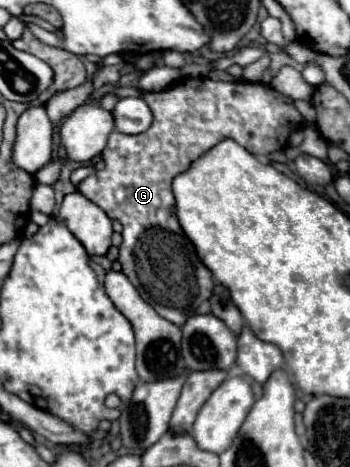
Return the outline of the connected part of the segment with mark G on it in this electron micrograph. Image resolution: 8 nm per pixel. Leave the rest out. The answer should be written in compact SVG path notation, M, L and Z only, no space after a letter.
M183 78L175 86L165 88L161 92L141 94L141 90L137 88L119 86L115 94L141 96L153 112L153 124L147 132L135 134L135 136L111 132L109 142L103 150L105 168L89 174L77 186L77 190L83 192L91 202L101 206L111 220L119 220L123 224L123 232L121 232L123 242L119 246L119 262L123 266L123 274L133 282L133 286L137 286L139 294L157 310L157 314L181 326L185 318L189 318L189 314L209 312L207 298L213 290L213 274L199 260L195 246L185 236L175 216L175 198L171 192L171 180L177 174L189 170L189 166L197 158L201 158L205 152L209 152L215 144L219 144L225 138L235 140L247 152L255 156L283 150L287 146L291 132L301 128L303 116L299 114L299 110L295 108L295 102L289 96L277 92L271 86L253 84L253 82L221 82L221 80L211 80L211 78Z

